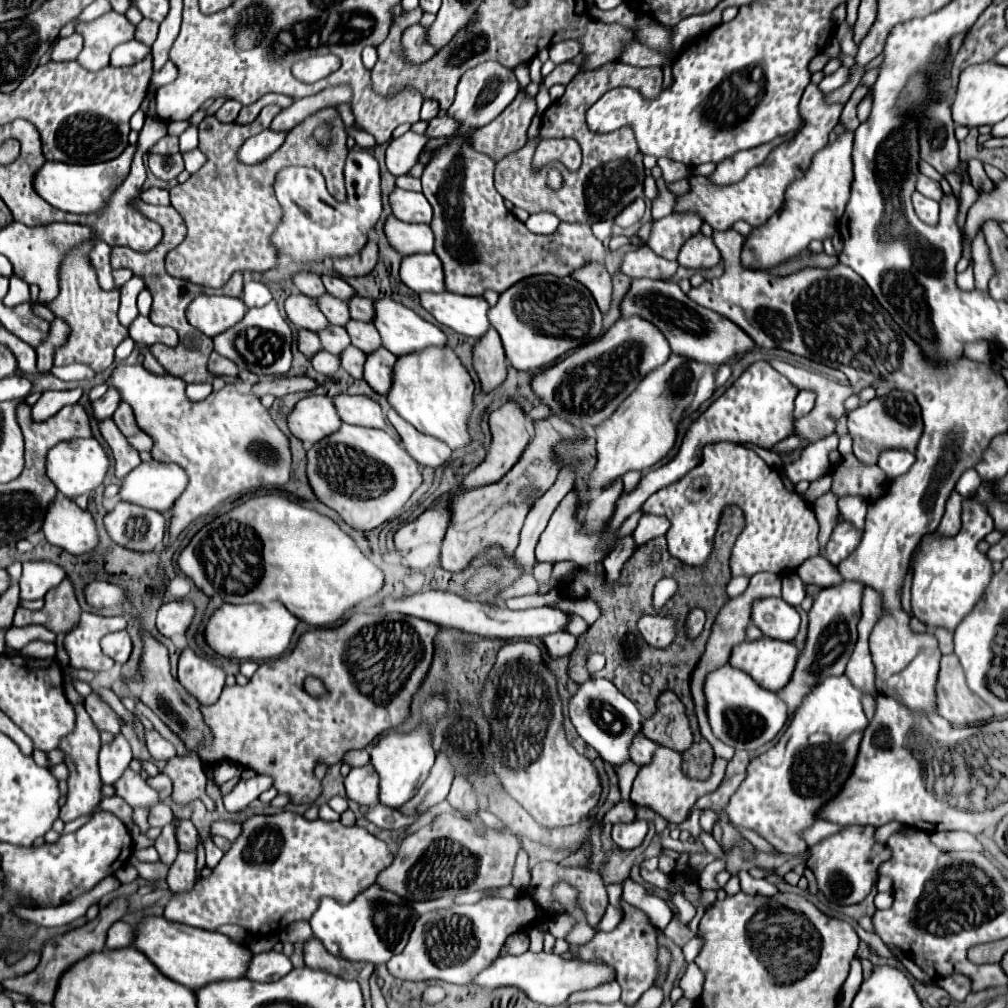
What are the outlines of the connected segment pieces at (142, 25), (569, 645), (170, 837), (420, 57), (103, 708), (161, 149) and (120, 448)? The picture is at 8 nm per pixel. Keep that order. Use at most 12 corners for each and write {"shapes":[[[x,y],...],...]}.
{"shapes":[[[143,18],[136,39],[148,47],[158,35],[159,24]],[[570,633],[546,635],[550,655],[572,653],[578,637]],[[178,819],[162,829],[154,847],[162,863],[174,863],[178,855]],[[410,25],[402,35],[402,59],[424,63],[434,55],[426,29]],[[96,701],[92,721],[96,729],[120,733],[116,715],[108,705]],[[166,135],[150,149],[172,155],[178,151],[178,137]],[[100,421],[100,431],[112,449],[114,471],[124,479],[140,465],[138,451],[116,423]]]}

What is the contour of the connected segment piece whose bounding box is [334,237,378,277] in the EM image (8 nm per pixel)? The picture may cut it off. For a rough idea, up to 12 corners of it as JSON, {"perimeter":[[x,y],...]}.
{"perimeter":[[378,237],[350,259],[334,259],[340,277],[370,275],[378,263]]}

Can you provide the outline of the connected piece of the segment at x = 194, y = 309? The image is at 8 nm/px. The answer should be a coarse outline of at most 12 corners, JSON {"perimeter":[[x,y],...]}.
{"perimeter":[[200,295],[186,319],[208,337],[246,315],[238,297]]}

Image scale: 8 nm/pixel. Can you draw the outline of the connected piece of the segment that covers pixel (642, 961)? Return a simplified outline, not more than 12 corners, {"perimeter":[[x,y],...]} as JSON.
{"perimeter":[[624,899],[624,919],[576,951],[616,969],[620,1001],[652,987],[660,929]]}

